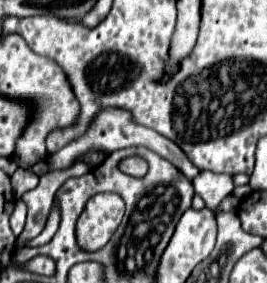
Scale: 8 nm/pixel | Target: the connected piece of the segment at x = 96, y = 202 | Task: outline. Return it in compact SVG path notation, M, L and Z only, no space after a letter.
M96 194L86 202L86 210L78 218L76 238L82 250L100 250L112 238L124 216L124 200L120 194Z

